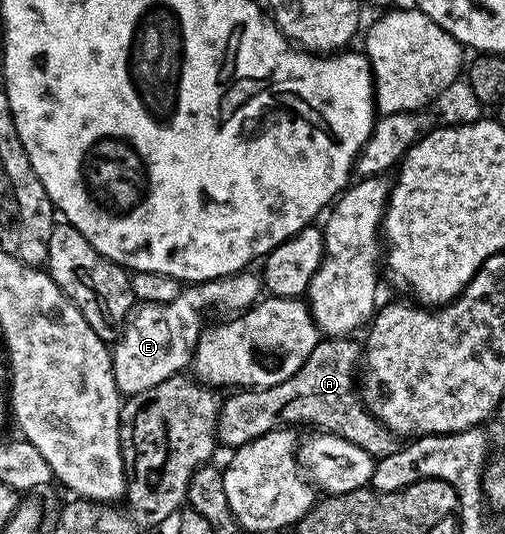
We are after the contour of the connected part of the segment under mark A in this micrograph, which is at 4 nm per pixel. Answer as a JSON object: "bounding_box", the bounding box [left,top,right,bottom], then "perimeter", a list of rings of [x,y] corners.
{"bounding_box":[215,337,401,461],"perimeter":[[[323,337],[309,353],[305,365],[289,377],[289,381],[281,381],[281,385],[261,387],[258,389],[239,389],[228,399],[222,400],[219,408],[219,424],[215,430],[218,442],[223,443],[228,449],[243,447],[249,441],[261,437],[265,433],[276,429],[287,429],[291,423],[312,423],[312,428],[328,435],[336,435],[345,441],[353,441],[353,445],[361,445],[365,453],[369,453],[372,459],[378,461],[389,457],[389,453],[397,453],[401,443],[395,432],[390,431],[380,419],[376,419],[363,405],[360,392],[357,390],[357,372],[361,367],[361,347],[355,344],[351,337]]]}

